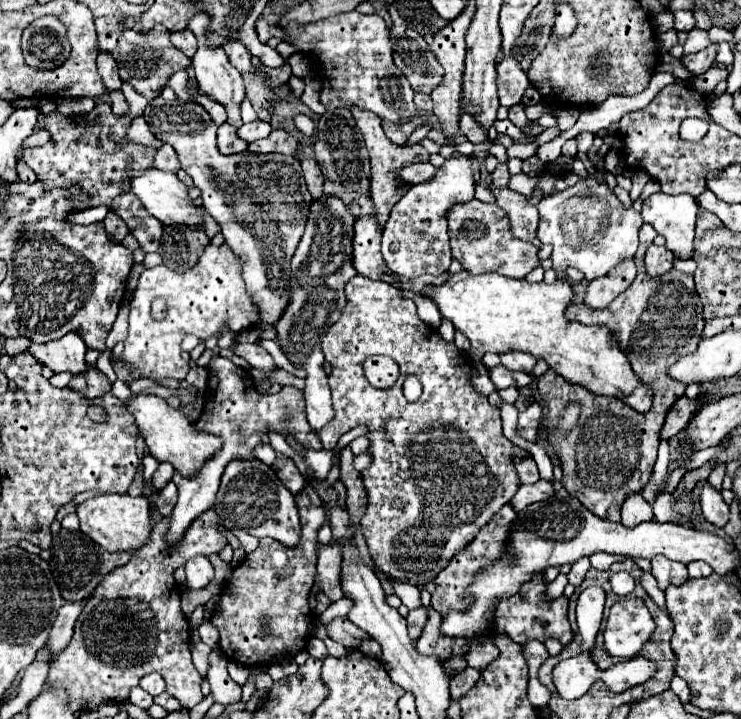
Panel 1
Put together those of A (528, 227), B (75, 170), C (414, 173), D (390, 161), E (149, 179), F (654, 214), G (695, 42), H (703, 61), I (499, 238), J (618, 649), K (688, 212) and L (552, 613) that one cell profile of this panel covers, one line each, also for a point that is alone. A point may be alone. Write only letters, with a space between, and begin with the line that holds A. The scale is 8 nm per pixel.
A
B
C
D
E
F K
G
H
I
J
L

